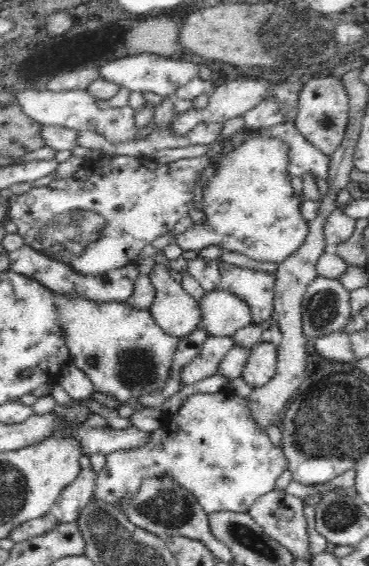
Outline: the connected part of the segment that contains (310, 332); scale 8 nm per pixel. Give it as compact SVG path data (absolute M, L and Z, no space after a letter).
M317 276L301 300L303 333L308 344L319 336L344 331L351 310L350 291L338 279Z

